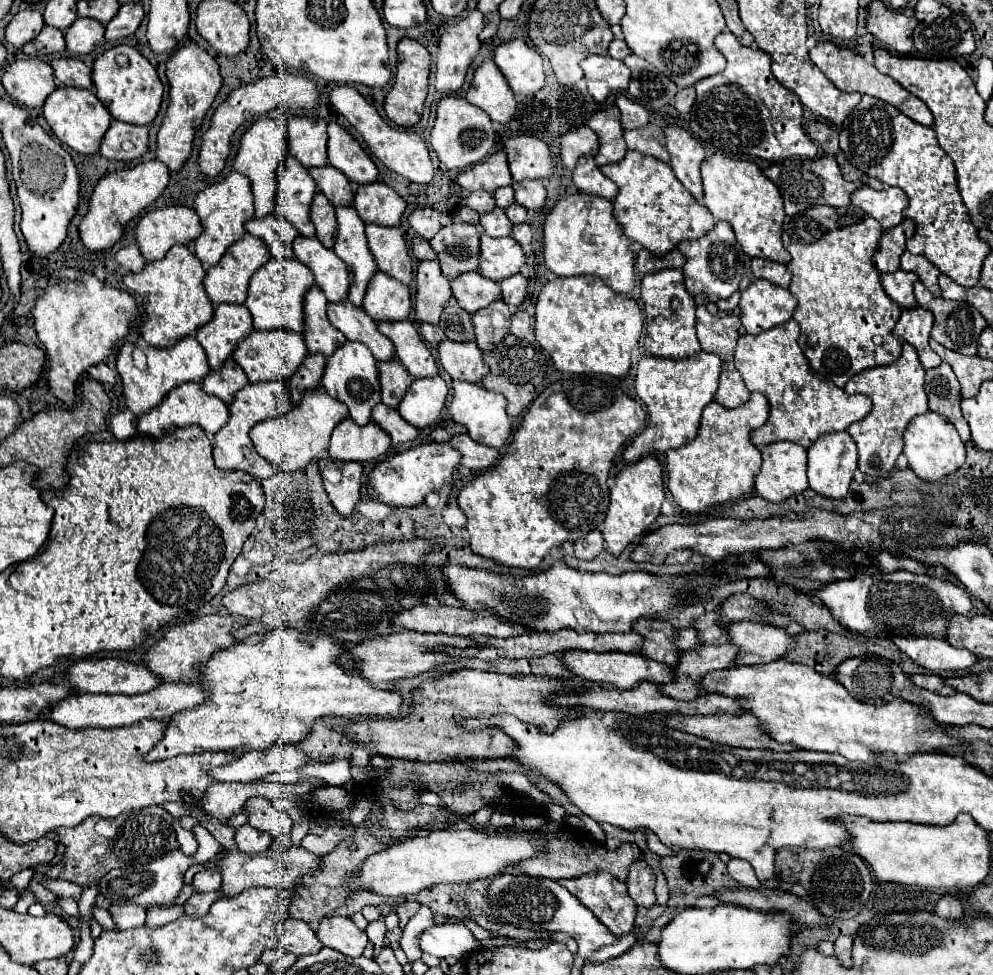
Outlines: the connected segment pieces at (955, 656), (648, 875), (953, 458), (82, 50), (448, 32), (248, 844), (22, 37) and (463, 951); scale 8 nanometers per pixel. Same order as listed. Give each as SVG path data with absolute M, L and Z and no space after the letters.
M892 638L892 642L918 666L936 670L968 670L976 656L968 650L954 648L938 638Z
M644 860L632 862L626 884L628 884L628 894L636 902L636 906L650 908L656 904L654 880L656 880L656 874Z
M930 410L922 416L912 418L912 422L908 424L908 428L904 432L904 454L906 454L908 464L914 470L914 474L928 482L942 480L944 476L956 472L966 460L964 442L960 440L952 422L948 422L944 416L930 412Z
M76 18L64 32L66 50L74 56L88 54L104 46L104 26L94 18Z
M480 10L468 12L466 18L448 26L438 42L436 76L434 84L440 92L458 92L464 84L466 70L480 50L478 34L484 28L484 16Z
M248 824L240 826L234 834L234 842L238 846L240 852L244 854L258 854L258 852L266 852L270 842L272 842L272 836L270 834L264 834L262 830L256 830Z
M22 10L6 26L6 40L16 48L22 48L26 42L34 40L42 28L44 20L38 10Z
M440 924L430 926L420 934L420 948L436 958L464 958L480 948L478 940L464 924Z

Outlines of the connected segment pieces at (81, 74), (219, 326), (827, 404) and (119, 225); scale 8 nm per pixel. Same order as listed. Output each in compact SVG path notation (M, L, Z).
M56 58L50 62L54 68L54 76L64 86L80 86L92 88L90 68L78 58Z
M218 304L212 320L196 330L196 340L206 350L210 368L220 370L220 364L252 330L252 316L244 304Z
M792 318L758 336L744 334L738 338L734 366L742 374L744 384L752 392L762 392L770 400L770 418L752 432L752 442L760 448L778 440L790 440L804 448L812 446L818 436L834 430L846 430L852 422L862 420L872 400L868 396L850 396L832 380L816 374L798 346L800 326Z
M148 160L132 168L122 168L122 170L104 174L94 186L88 212L78 226L82 244L88 250L104 250L116 244L122 238L124 226L146 206L150 206L162 194L166 184L168 184L168 168L160 160Z

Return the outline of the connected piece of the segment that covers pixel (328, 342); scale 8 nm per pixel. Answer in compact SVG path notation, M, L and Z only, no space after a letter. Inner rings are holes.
M316 284L310 286L304 298L304 342L310 354L322 352L324 356L330 356L346 342L344 334L326 318L326 304L324 292Z

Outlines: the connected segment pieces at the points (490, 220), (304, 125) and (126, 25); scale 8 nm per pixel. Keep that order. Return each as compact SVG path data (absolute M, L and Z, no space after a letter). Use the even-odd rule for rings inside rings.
M494 208L486 214L480 216L480 226L484 228L484 232L492 238L500 238L500 236L508 236L510 230L512 230L512 224L510 220L506 218L504 210L502 208Z
M294 116L288 120L290 152L306 166L324 166L326 160L326 122L310 116Z
M140 2L122 4L118 14L106 24L106 40L116 42L120 38L126 38L126 36L134 34L142 16L144 16L144 10L142 10Z

